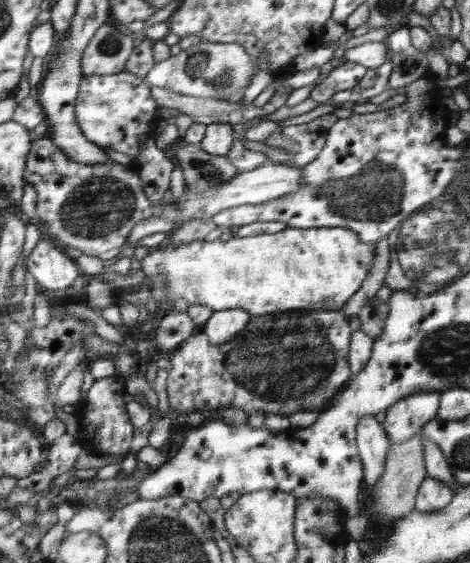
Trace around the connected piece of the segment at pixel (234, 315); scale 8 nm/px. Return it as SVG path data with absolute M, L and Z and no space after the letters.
M245 309L221 310L214 312L200 330L213 344L224 344L245 329L251 318Z

